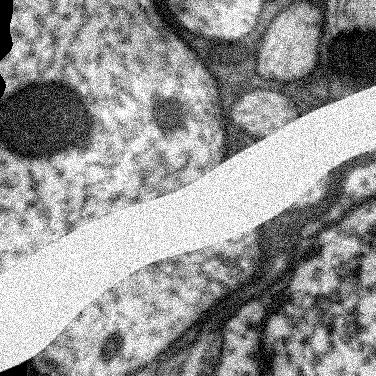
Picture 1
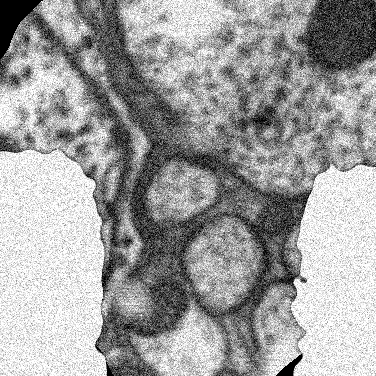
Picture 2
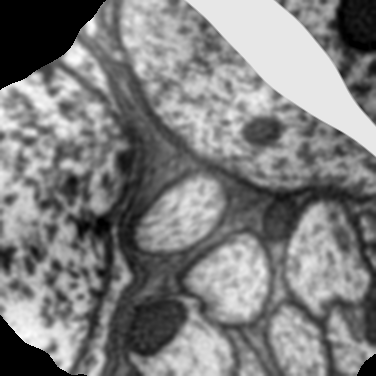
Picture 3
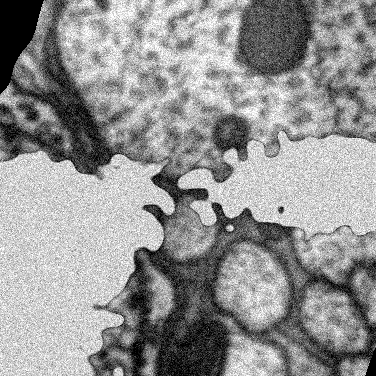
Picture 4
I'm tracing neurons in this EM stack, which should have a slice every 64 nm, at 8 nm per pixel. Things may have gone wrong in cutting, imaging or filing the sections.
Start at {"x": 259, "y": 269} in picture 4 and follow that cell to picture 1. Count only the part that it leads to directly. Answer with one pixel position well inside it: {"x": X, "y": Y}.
{"x": 289, "y": 46}

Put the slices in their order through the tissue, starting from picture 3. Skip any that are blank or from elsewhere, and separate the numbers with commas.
3, 4, 1, 2

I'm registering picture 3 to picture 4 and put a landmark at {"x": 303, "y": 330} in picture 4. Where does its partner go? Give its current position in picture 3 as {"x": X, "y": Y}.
{"x": 264, "y": 343}

